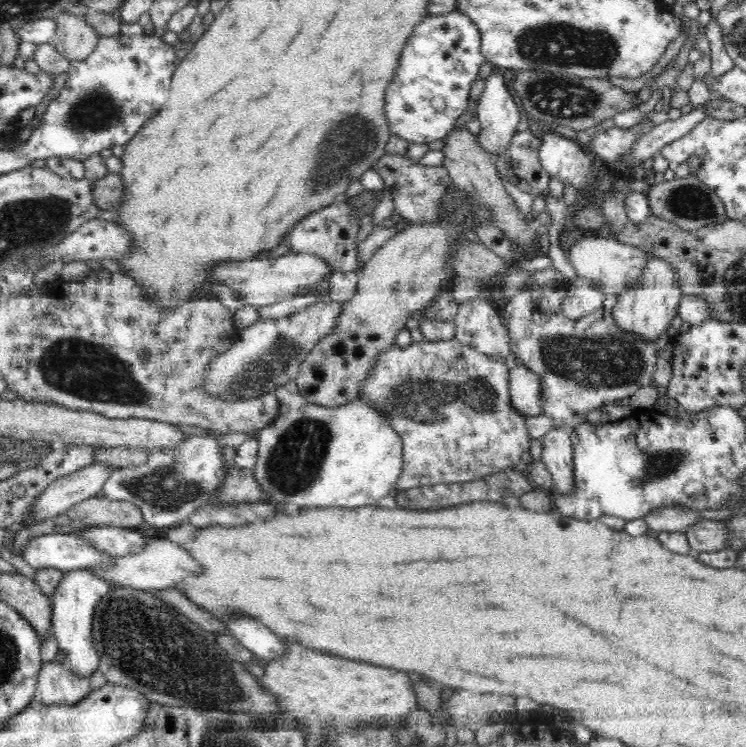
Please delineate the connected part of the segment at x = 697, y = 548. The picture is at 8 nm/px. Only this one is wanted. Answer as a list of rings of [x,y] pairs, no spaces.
[[[698,520],[685,530],[691,555],[696,557],[700,552],[716,552],[728,547],[725,521]]]

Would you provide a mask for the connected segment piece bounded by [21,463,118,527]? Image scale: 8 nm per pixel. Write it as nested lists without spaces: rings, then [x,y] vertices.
[[[95,463],[53,480],[42,494],[33,500],[21,524],[24,527],[40,524],[66,512],[74,504],[94,497],[116,469],[118,467]]]

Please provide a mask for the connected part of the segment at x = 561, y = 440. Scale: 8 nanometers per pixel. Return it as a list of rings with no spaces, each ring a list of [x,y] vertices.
[[[552,428],[542,436],[543,454],[540,461],[550,471],[553,478],[552,491],[572,494],[574,485],[574,450],[568,430]]]

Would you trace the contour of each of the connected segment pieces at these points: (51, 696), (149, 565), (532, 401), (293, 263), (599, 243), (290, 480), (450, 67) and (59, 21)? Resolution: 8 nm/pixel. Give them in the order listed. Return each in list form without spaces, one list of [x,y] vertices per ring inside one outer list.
[[[50,660],[42,664],[36,678],[36,690],[30,706],[76,704],[90,694],[89,679],[74,674],[66,663]]]
[[[150,538],[150,540],[143,546],[141,551],[132,553],[126,556],[115,557],[115,561],[111,567],[107,569],[88,568],[93,569],[102,580],[111,582],[111,584],[118,584],[120,587],[128,587],[136,590],[144,590],[152,592],[152,590],[164,590],[171,589],[176,586],[182,578],[186,576],[194,576],[194,574],[200,574],[200,566],[196,566],[196,560],[192,558],[192,555],[181,545],[178,545],[168,539]]]
[[[524,366],[509,372],[509,390],[514,410],[528,417],[542,415],[541,376]]]
[[[289,253],[277,258],[250,258],[242,262],[220,262],[212,266],[206,274],[212,279],[218,280],[218,284],[226,284],[232,288],[240,298],[242,304],[253,307],[276,304],[284,299],[304,294],[304,288],[311,290],[315,284],[322,282],[326,276],[330,276],[334,270],[324,259],[316,254]]]
[[[585,234],[571,246],[568,259],[577,276],[584,276],[594,281],[594,286],[599,287],[606,295],[621,295],[626,290],[636,286],[638,276],[644,272],[650,254],[646,251],[623,242],[618,242],[614,237],[598,237],[596,234]]]
[[[296,382],[280,386],[274,394],[280,401],[279,416],[258,433],[258,462],[253,469],[258,485],[268,495],[267,502],[296,508],[358,508],[378,504],[381,498],[396,488],[403,468],[402,437],[370,401],[359,396],[348,404],[334,408],[310,404],[299,394]]]
[[[455,9],[446,14],[423,18],[403,45],[395,77],[385,90],[385,116],[391,134],[416,144],[428,144],[446,137],[454,129],[458,118],[467,112],[470,86],[478,78],[478,70],[484,61],[480,31],[463,12]]]
[[[61,12],[55,19],[55,33],[49,44],[70,61],[84,60],[96,48],[100,35],[86,23],[84,14]]]

